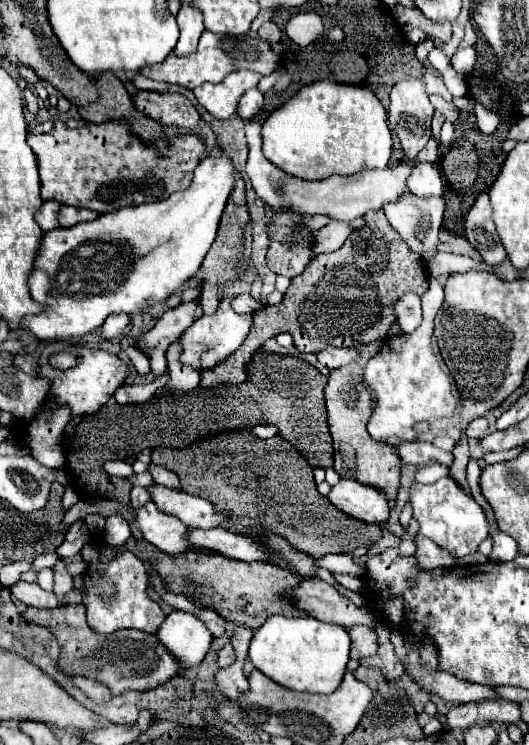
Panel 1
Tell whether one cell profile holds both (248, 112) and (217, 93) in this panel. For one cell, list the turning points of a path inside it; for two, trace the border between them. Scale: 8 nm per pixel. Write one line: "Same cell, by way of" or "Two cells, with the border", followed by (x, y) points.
Two cells, with the border (237, 115), (237, 108), (239, 107), (239, 100), (241, 99), (241, 96), (243, 96), (243, 94), (247, 90), (257, 87)

